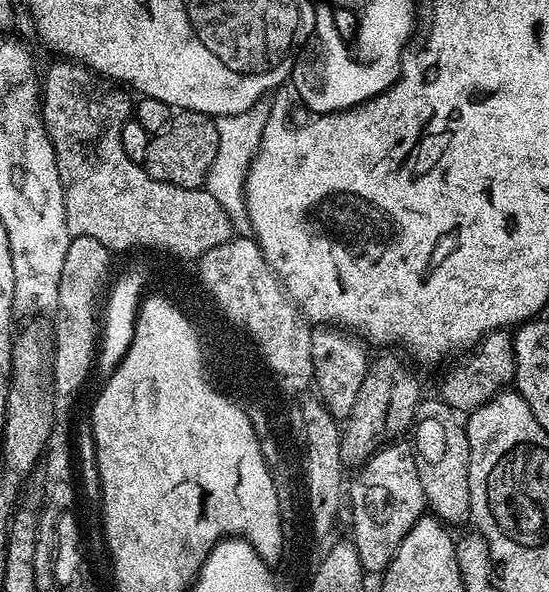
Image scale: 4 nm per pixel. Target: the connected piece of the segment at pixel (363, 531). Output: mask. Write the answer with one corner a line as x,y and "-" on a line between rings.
397,441
386,445
362,463
357,475
347,487
347,507
353,510
353,535
351,541
357,547
359,561
366,572
384,572
395,557
403,537
426,514
425,494
419,481
417,457
412,446

